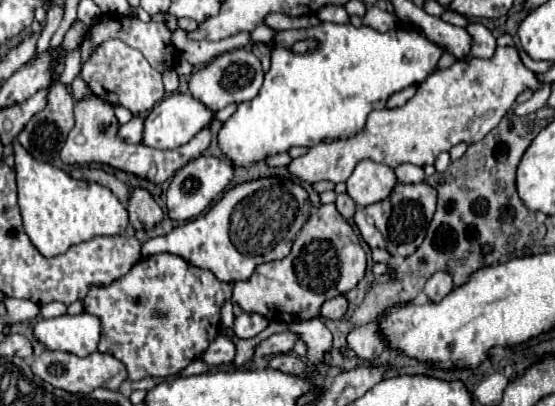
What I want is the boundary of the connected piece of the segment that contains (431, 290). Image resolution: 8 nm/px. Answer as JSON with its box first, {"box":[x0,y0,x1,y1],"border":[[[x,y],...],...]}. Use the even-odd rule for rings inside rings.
{"box":[424,271,454,303],"border":[[[438,271],[438,273],[434,273],[434,275],[426,281],[424,293],[428,295],[428,299],[430,299],[432,303],[438,303],[438,301],[442,301],[452,289],[454,289],[454,283],[452,283],[450,273],[448,273],[448,271]]]}

